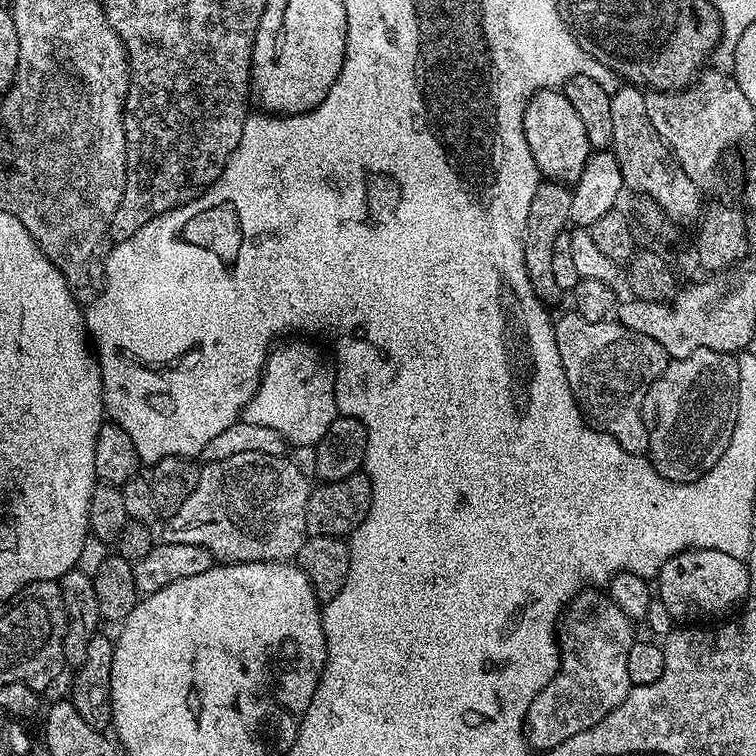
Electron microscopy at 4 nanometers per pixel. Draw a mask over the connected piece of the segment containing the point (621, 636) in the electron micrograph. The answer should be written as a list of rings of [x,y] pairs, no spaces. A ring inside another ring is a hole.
[[[585,590],[572,599],[562,613],[562,623],[558,628],[560,669],[555,678],[536,695],[528,711],[526,735],[533,749],[553,748],[558,746],[558,742],[566,742],[566,738],[574,738],[574,734],[582,734],[582,730],[590,730],[626,698],[628,691],[634,687],[626,670],[630,646],[638,639],[638,633],[632,628],[635,628],[633,620],[622,614],[611,596],[603,591]]]

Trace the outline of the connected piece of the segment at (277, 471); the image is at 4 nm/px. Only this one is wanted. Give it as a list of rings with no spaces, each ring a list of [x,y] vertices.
[[[234,454],[234,458],[222,458],[222,462],[208,462],[201,467],[198,486],[194,494],[182,502],[178,514],[167,517],[163,543],[206,546],[217,561],[225,564],[271,564],[273,562],[292,562],[296,556],[292,548],[302,550],[308,539],[306,526],[306,506],[310,483],[304,472],[288,460],[287,455],[274,454]]]

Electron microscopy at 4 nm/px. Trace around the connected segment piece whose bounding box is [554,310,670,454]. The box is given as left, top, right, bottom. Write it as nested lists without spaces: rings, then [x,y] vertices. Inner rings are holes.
[[[568,310],[561,320],[555,321],[556,341],[558,342],[558,358],[562,358],[562,368],[568,379],[570,390],[574,394],[576,404],[584,413],[585,420],[594,428],[610,434],[628,452],[644,454],[648,451],[648,431],[644,425],[644,399],[658,377],[669,366],[668,352],[654,338],[646,338],[646,334],[638,334],[615,319],[587,320],[575,310]]]

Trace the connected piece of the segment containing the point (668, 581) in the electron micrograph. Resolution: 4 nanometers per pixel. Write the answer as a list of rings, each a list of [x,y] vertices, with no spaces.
[[[690,548],[671,556],[660,567],[658,577],[658,598],[666,602],[673,621],[688,622],[691,616],[708,616],[711,612],[724,612],[735,606],[739,600],[749,599],[748,566],[745,561],[730,558],[722,550]]]

